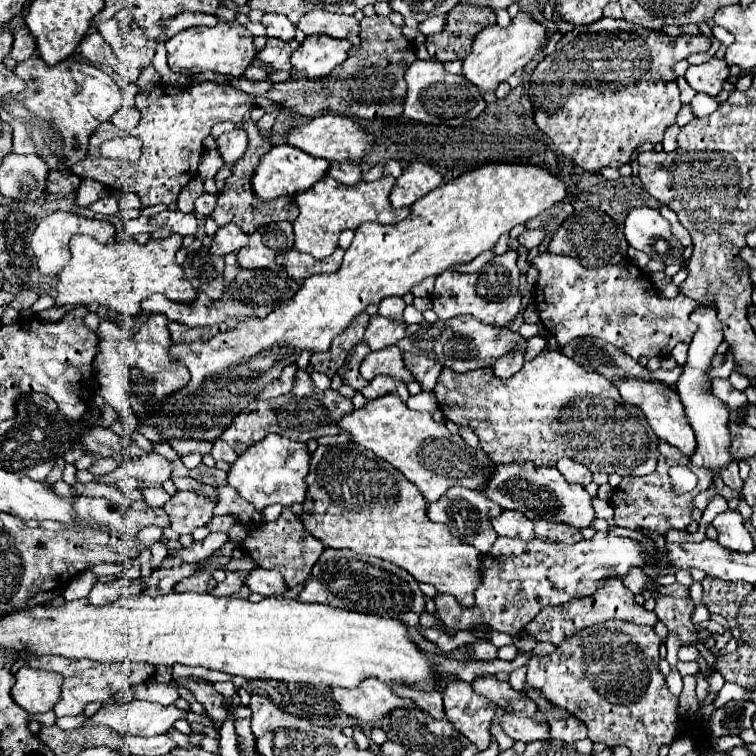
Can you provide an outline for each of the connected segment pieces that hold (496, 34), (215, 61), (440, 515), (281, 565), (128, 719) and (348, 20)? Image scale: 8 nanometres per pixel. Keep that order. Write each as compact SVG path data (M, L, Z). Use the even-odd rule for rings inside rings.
M520 10L516 18L512 18L508 28L500 28L498 24L486 26L476 38L472 52L464 60L464 76L480 88L480 92L496 90L496 86L508 80L516 70L524 68L548 42L548 32L542 24L538 24L528 12Z
M238 20L218 22L216 28L194 26L194 28L188 28L166 40L168 66L172 72L186 74L186 76L194 76L194 74L212 70L212 72L220 72L220 74L238 78L244 74L246 66L254 60L256 50L254 50L252 40L254 40L254 36Z
M454 486L448 490L448 494L444 494L440 500L432 502L428 506L428 518L442 522L450 528L452 536L474 546L476 550L480 550L482 554L486 554L492 546L492 542L496 540L496 532L492 530L492 524L488 522L488 518L494 518L496 514L500 514L500 506L496 506L492 500L484 498L484 494L476 494L476 490L466 490L460 486Z
M282 508L282 514L276 522L264 522L260 526L250 528L240 546L258 566L268 570L278 570L284 576L286 588L296 588L298 584L304 584L312 566L326 548L320 540L308 534L308 530L304 530L300 518L292 512L292 508Z
M132 700L126 704L104 704L84 722L84 726L108 726L120 734L130 732L134 736L156 736L166 734L178 718L186 718L186 712L178 710L174 704L160 706Z
M314 10L314 12L308 12L304 18L300 18L298 28L306 36L328 34L332 38L346 38L354 46L360 42L360 38L358 38L360 24L358 24L358 20L354 16L344 16L344 14L324 12L324 10Z

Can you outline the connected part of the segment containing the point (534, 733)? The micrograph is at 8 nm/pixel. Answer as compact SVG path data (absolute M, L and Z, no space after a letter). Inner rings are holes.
M504 712L500 718L502 730L520 742L534 742L534 740L546 740L548 738L548 724L538 724L534 718L520 718L516 714Z

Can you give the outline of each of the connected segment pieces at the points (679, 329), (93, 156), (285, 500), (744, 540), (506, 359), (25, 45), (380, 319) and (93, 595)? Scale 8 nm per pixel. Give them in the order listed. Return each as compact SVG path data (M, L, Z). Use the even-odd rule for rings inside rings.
M544 252L532 260L532 266L536 266L540 272L540 278L534 288L534 300L540 320L558 340L560 346L578 336L592 336L618 346L624 354L638 360L642 356L664 356L668 350L672 352L672 348L678 342L690 342L692 334L696 332L696 324L690 320L690 312L696 308L694 300L684 294L678 294L674 300L660 298L650 278L630 260L622 260L618 264L608 264L600 268L584 268L580 262L576 262L576 258L554 256L550 252Z
M200 82L186 88L156 86L146 92L138 92L136 106L140 108L140 122L132 136L142 142L142 156L136 162L112 160L102 156L100 146L112 140L112 124L104 122L90 136L88 154L84 160L72 166L72 172L80 178L92 178L112 188L132 190L142 198L142 206L172 204L176 202L180 190L196 176L198 162L202 154L202 140L210 134L210 128L220 120L240 122L246 116L246 106L252 106L252 98L240 90L220 86L214 82Z
M268 434L264 440L252 444L244 454L240 454L238 460L230 466L228 484L256 510L262 510L270 504L302 504L306 494L304 476L308 474L308 466L310 452L306 444L292 442L288 438L282 438L280 434Z
M738 510L720 512L712 520L712 526L718 530L718 542L724 542L724 546L728 546L732 550L740 550L740 552L754 550L752 536Z
M514 348L510 350L510 354L504 354L496 360L494 364L494 374L500 376L500 378L508 378L512 376L514 372L520 370L520 366L524 364L524 352L520 348ZM514 352L514 354L512 354Z
M20 28L14 32L14 44L10 54L3 60L4 66L9 70L14 70L18 62L22 62L24 58L30 58L36 54L36 44L34 38L30 34L28 28Z
M372 316L370 324L364 330L362 342L368 344L370 350L382 350L404 338L404 330L406 322L392 322L384 316Z
M114 578L112 582L96 582L90 590L88 604L92 606L104 606L110 604L122 596L134 596L140 594L144 586L138 580L124 580L124 578Z

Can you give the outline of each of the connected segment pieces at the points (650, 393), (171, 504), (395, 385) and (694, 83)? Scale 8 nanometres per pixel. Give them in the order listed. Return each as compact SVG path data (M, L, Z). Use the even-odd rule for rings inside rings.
M620 378L620 380L614 380L614 384L616 384L624 402L634 404L644 412L650 428L654 430L654 434L658 438L670 442L684 454L692 456L692 450L696 448L696 438L694 438L688 422L684 422L684 410L680 410L680 400L678 400L678 394L672 386L668 386L660 380L640 380L640 378Z
M176 492L172 500L164 504L164 510L170 516L170 526L176 534L190 534L194 528L204 526L212 518L212 508L216 504L214 500L202 498L200 504L188 504L180 502L180 498L200 498L200 496L192 492Z
M376 376L374 380L368 382L368 386L362 388L362 394L364 394L368 400L380 398L380 396L390 394L390 392L398 394L398 396L402 398L402 402L406 402L406 400L410 398L410 392L408 392L406 384L404 384L404 382L396 382L394 378L388 378L388 376Z
M712 58L700 66L690 66L684 74L686 82L696 92L706 92L710 96L716 96L722 90L722 84L728 80L728 76L728 64L718 58Z

